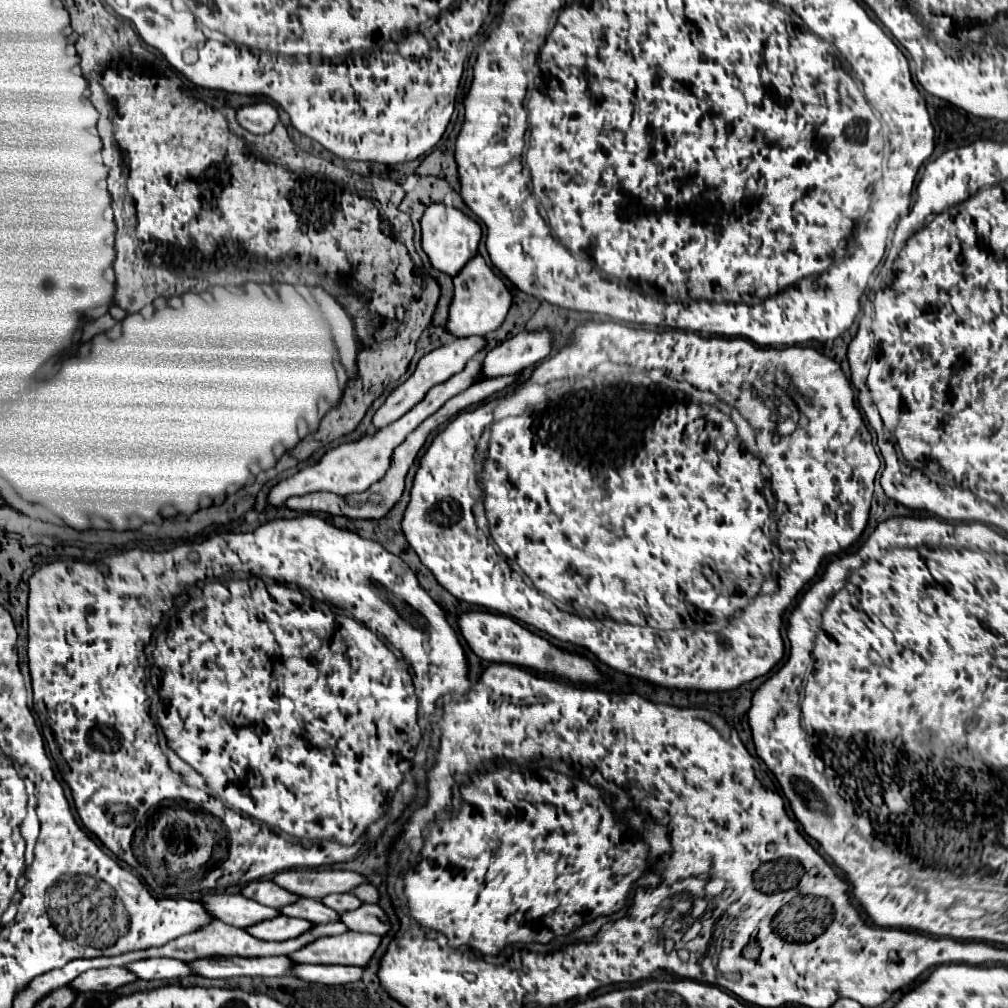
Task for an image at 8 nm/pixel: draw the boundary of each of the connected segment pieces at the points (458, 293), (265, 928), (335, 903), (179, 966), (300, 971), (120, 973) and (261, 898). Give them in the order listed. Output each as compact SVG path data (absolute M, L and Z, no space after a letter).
M476 255L454 277L454 297L452 297L452 303L448 309L448 321L446 321L444 329L456 339L472 337L472 335L484 337L484 335L496 331L504 323L510 303L512 303L512 295L506 289L506 285L502 283L502 279L486 265L486 261L480 255Z
M278 915L270 921L260 921L258 925L250 925L246 927L246 931L252 937L264 939L264 941L282 941L282 937L298 937L298 933L304 933L306 929L310 929L310 925L312 923L304 919Z
M342 893L342 895L326 895L324 899L320 899L324 905L328 905L330 909L338 911L338 913L344 913L344 911L352 911L352 909L358 909L360 901L358 897L354 897L352 893Z
M142 959L142 961L134 961L126 965L126 969L144 981L194 975L190 973L190 969L186 969L186 963L178 959Z
M294 963L292 975L322 985L344 985L358 981L362 977L362 967L348 967L348 965L304 965Z
M110 967L110 969L86 971L80 977L76 977L74 981L70 981L68 987L74 989L76 993L114 991L116 987L120 987L124 983L132 983L132 981L136 981L136 977L130 975L130 973L126 973L124 967Z
M268 879L252 881L250 885L246 885L246 887L242 889L242 895L248 897L248 899L258 901L258 903L262 903L262 905L274 907L274 909L278 909L278 907L282 907L282 905L288 905L288 903L292 903L292 901L298 899L296 895L288 893L286 889L274 885L274 883L268 881Z

